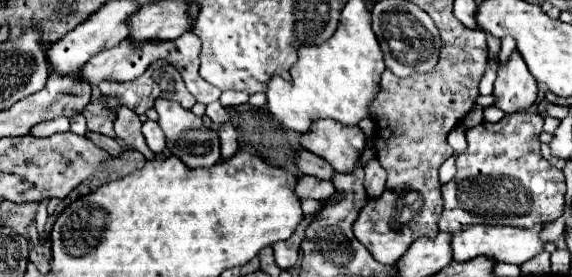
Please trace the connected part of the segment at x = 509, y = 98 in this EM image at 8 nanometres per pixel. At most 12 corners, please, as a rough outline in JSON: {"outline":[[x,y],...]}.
{"outline":[[517,51],[497,71],[493,105],[507,115],[535,103],[537,83]]}

